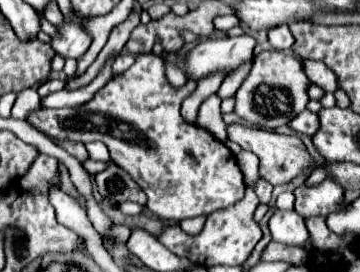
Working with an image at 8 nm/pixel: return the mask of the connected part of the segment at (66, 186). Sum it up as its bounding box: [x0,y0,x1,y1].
[58,162,80,198]

